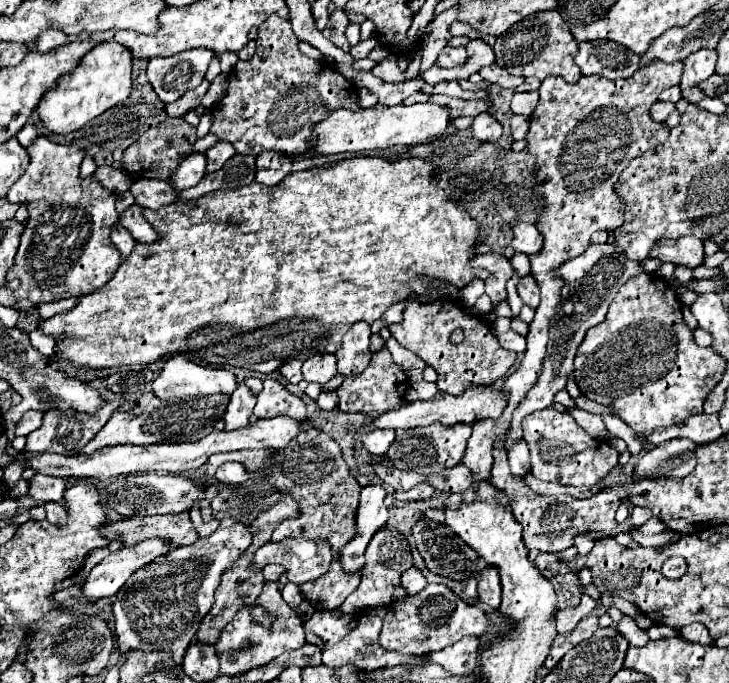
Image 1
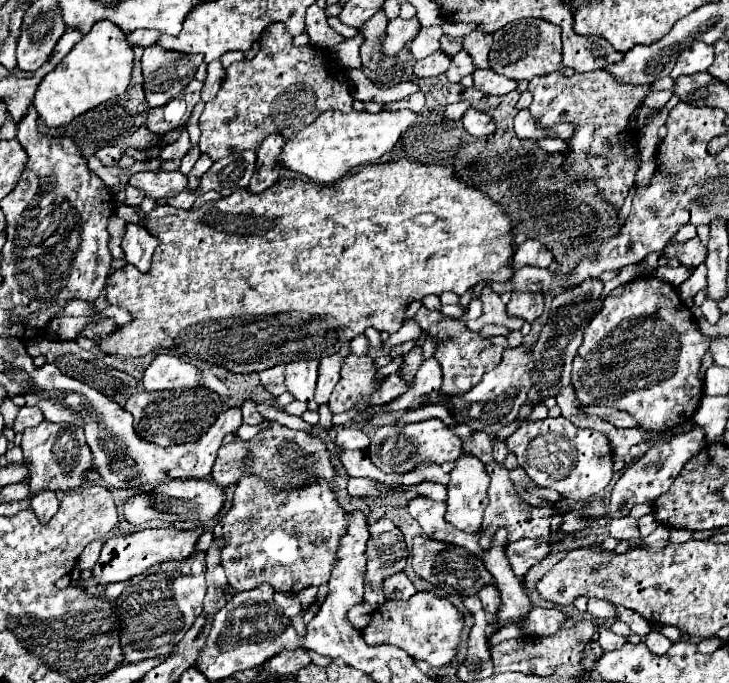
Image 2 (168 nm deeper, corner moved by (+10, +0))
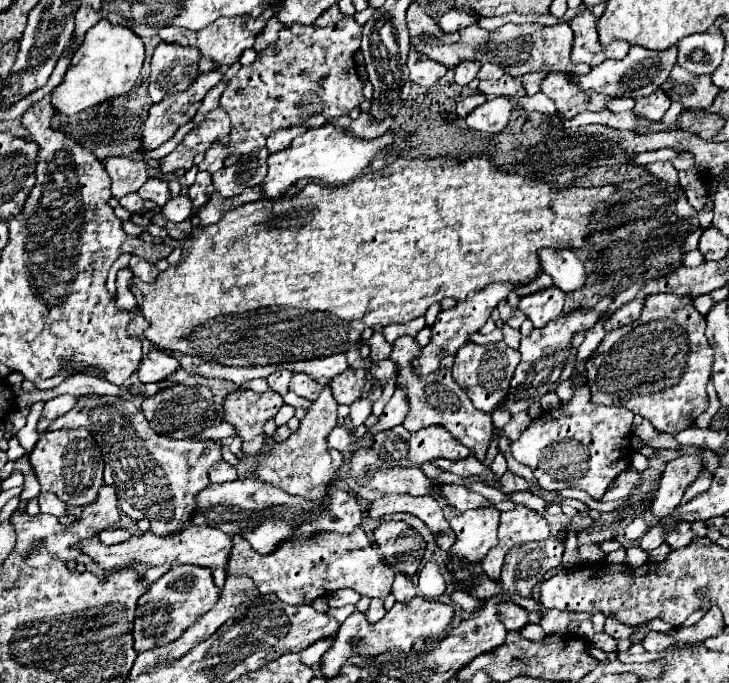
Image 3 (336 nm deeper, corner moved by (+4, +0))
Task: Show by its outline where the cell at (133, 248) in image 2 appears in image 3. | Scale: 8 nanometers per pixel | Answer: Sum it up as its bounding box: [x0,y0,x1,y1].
[129,256,159,284]

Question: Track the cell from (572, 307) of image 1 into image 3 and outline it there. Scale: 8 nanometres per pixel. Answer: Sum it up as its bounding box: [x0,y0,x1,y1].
[501,472,529,496]

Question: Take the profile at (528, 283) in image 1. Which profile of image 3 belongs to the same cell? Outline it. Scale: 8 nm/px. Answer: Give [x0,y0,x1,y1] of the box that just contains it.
[519,286,565,328]

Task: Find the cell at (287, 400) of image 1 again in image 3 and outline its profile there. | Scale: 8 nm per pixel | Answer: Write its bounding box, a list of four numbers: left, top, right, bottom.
[209,460,237,484]

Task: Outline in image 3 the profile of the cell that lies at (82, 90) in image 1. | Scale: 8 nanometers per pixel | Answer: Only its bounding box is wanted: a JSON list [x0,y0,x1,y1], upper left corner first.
[51,18,145,114]

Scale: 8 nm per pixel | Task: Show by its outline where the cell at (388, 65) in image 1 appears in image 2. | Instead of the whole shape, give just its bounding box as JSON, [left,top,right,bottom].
[445,50,475,82]

